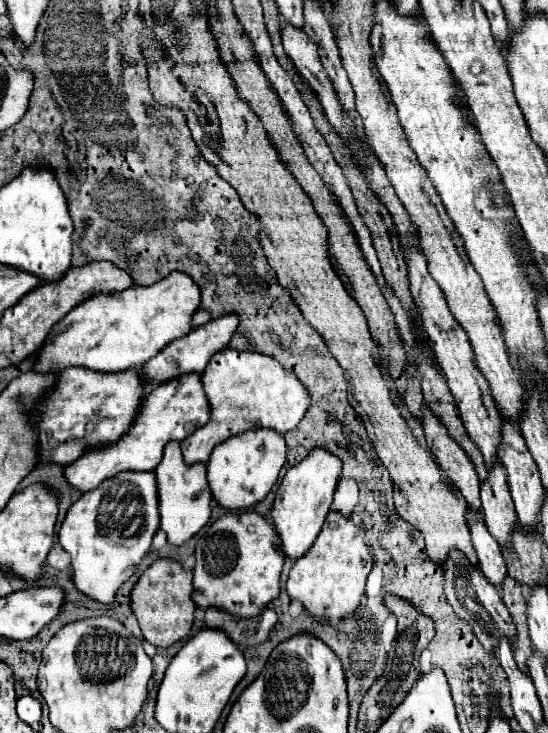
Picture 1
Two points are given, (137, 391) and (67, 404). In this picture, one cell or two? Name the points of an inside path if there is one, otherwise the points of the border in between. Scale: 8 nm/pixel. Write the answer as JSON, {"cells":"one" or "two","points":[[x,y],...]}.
{"cells":"one","points":[[89,390],[68,405]]}

